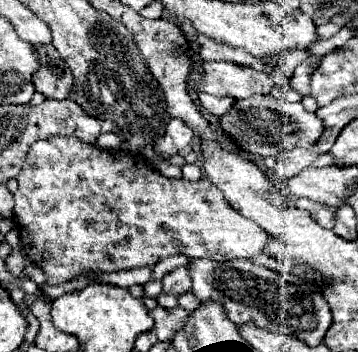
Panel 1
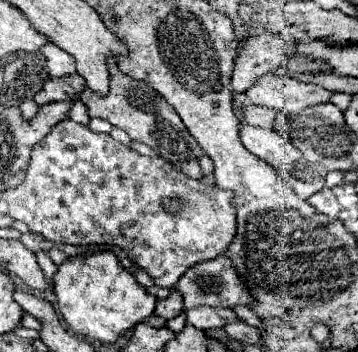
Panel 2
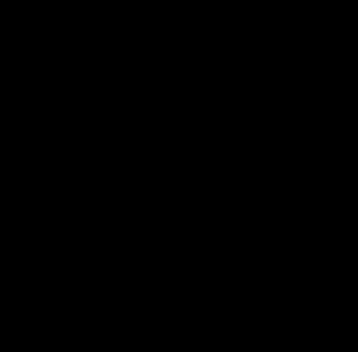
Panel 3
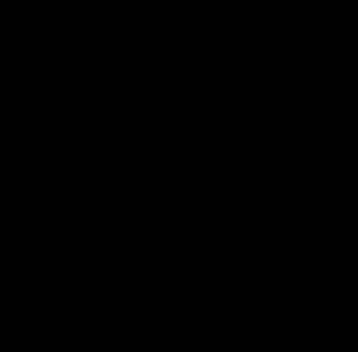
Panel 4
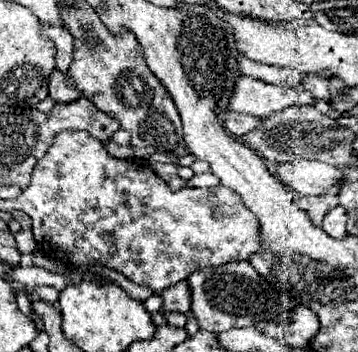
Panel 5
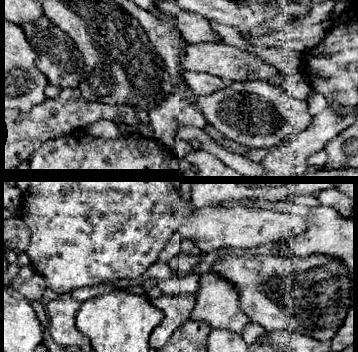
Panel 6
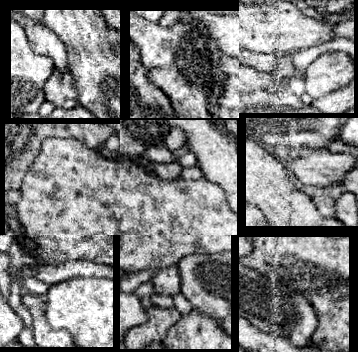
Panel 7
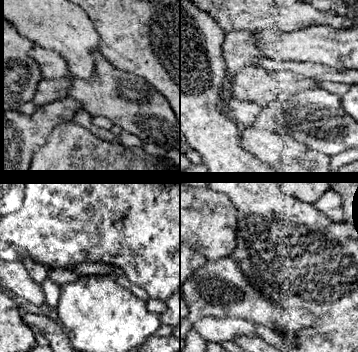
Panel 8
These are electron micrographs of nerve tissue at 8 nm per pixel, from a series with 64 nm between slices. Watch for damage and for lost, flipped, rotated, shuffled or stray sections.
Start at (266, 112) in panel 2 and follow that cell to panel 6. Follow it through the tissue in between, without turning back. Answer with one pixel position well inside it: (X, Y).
(202, 84)

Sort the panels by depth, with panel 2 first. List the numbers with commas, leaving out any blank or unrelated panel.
2, 8, 5, 7, 1, 6

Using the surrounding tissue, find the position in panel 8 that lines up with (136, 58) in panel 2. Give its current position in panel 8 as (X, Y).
(130, 56)

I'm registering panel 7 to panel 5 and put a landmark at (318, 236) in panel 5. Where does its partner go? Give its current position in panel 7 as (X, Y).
(326, 221)

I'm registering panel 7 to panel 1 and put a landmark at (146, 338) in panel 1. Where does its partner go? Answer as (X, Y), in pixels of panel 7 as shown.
(138, 335)

